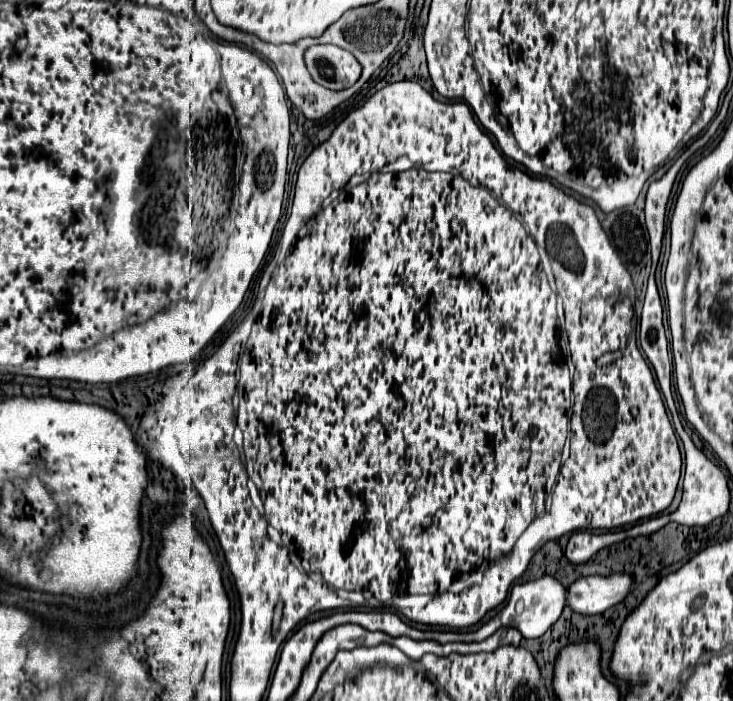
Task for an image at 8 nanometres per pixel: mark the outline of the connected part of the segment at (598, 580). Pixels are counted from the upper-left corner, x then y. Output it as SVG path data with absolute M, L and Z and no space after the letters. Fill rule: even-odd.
M613 573L609 577L581 577L569 587L569 607L581 615L597 615L621 603L633 589L633 577Z

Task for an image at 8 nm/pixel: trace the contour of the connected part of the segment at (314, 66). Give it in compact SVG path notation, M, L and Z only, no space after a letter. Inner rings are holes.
M313 45L305 53L305 63L313 81L333 91L347 89L361 77L361 63L335 45Z

